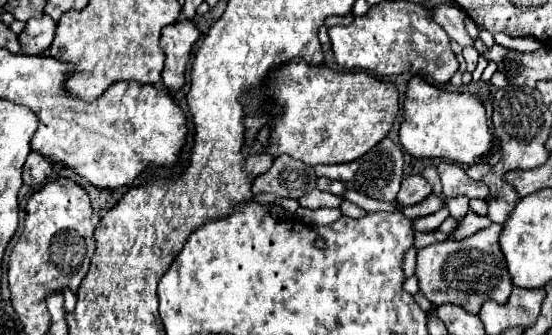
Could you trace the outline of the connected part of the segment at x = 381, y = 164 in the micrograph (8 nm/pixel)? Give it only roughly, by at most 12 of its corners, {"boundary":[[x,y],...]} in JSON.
{"boundary":[[383,139],[363,157],[317,165],[319,177],[343,181],[371,199],[393,201],[403,151]]}

